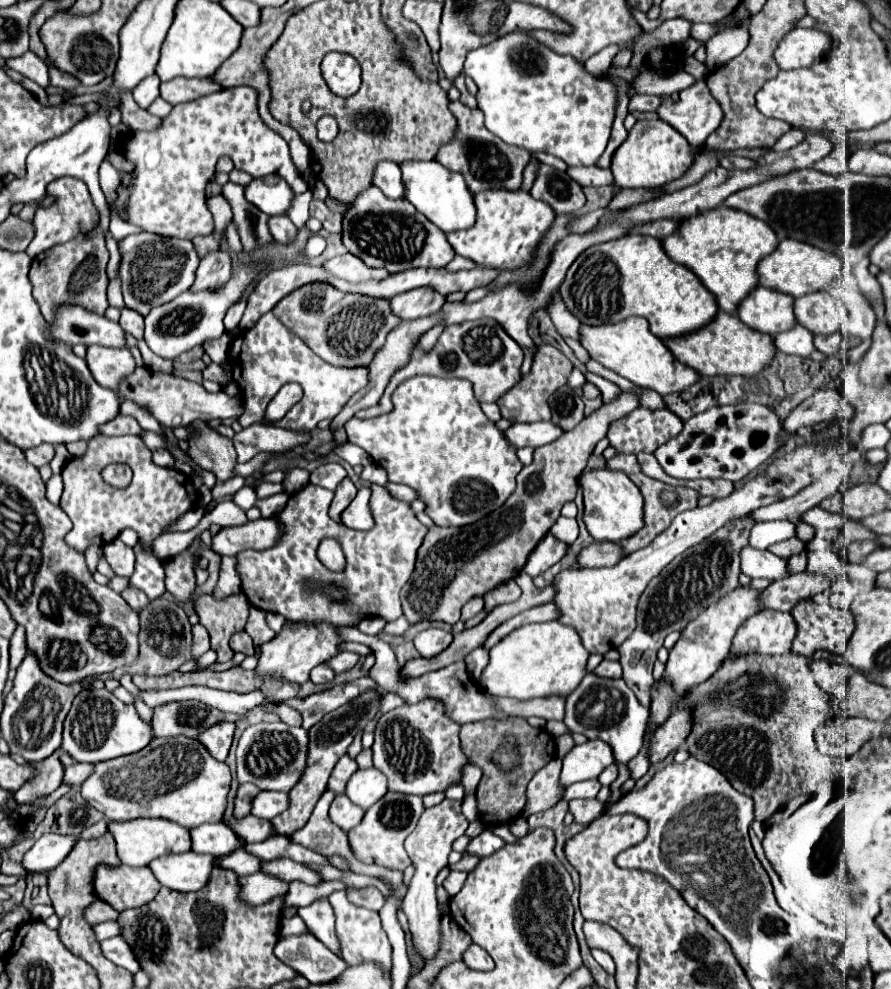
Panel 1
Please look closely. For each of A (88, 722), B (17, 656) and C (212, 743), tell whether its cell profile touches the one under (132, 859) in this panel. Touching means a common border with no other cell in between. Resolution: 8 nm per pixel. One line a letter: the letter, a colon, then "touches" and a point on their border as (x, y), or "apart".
A: apart
B: apart
C: apart

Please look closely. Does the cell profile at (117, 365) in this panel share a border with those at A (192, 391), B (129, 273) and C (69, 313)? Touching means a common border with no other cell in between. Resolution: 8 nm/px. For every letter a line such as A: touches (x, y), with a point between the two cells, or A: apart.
A: touches (125, 378)
B: apart
C: touches (107, 346)

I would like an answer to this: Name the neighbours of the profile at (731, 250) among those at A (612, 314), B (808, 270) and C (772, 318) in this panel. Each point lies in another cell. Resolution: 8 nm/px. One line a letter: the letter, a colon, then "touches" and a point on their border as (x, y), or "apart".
A: touches (691, 271)
B: touches (760, 259)
C: touches (744, 297)

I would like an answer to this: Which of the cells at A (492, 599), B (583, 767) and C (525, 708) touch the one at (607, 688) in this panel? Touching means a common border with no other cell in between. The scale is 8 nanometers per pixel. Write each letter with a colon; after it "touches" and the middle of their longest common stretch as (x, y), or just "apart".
A: apart
B: touches (605, 743)
C: touches (564, 708)

